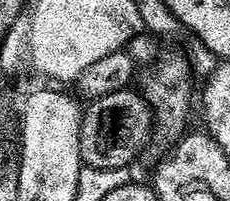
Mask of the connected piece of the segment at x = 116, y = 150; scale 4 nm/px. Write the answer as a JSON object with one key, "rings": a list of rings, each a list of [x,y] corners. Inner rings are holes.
{"rings":[[[127,87],[95,98],[89,105],[84,109],[80,128],[81,162],[90,168],[129,168],[154,133],[148,100],[135,88]]]}

